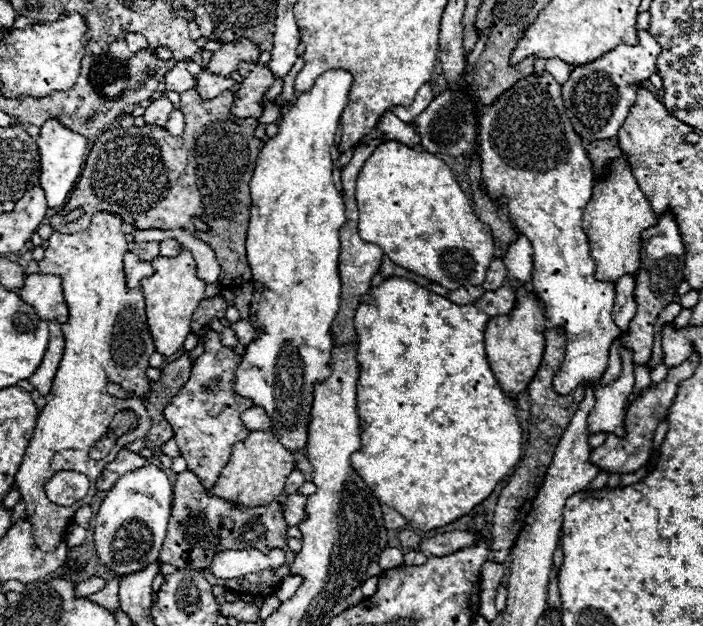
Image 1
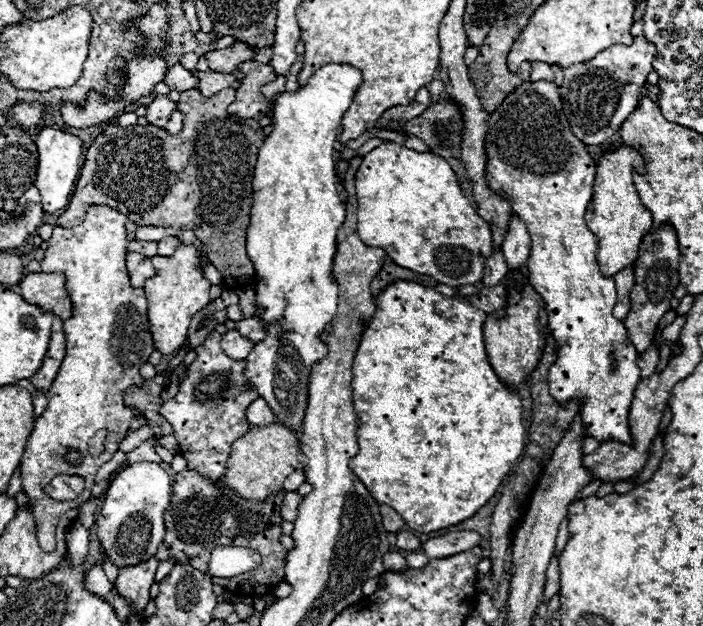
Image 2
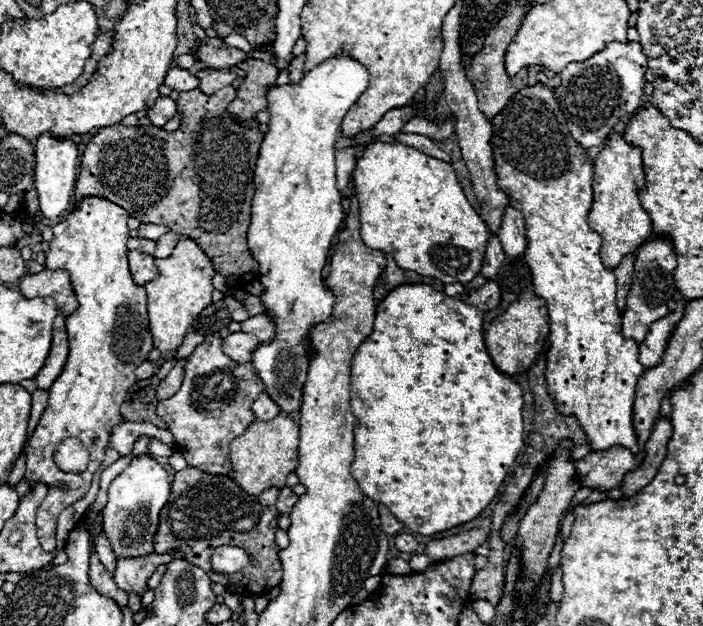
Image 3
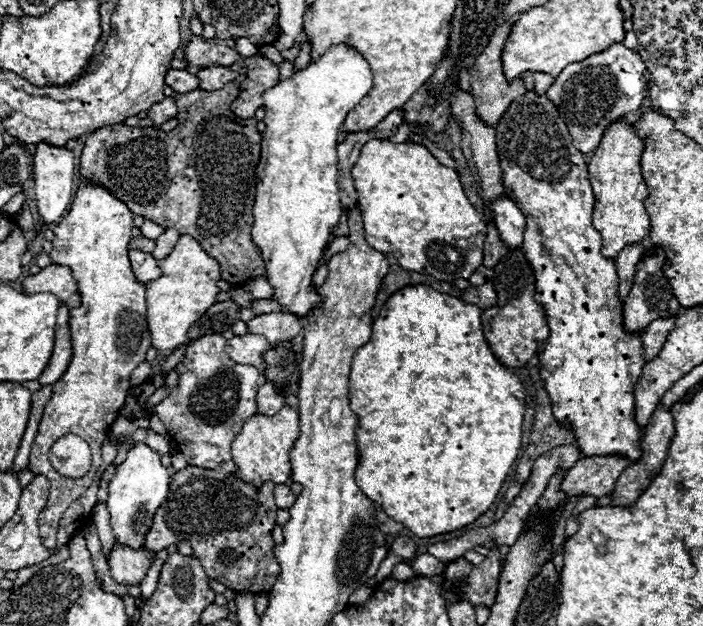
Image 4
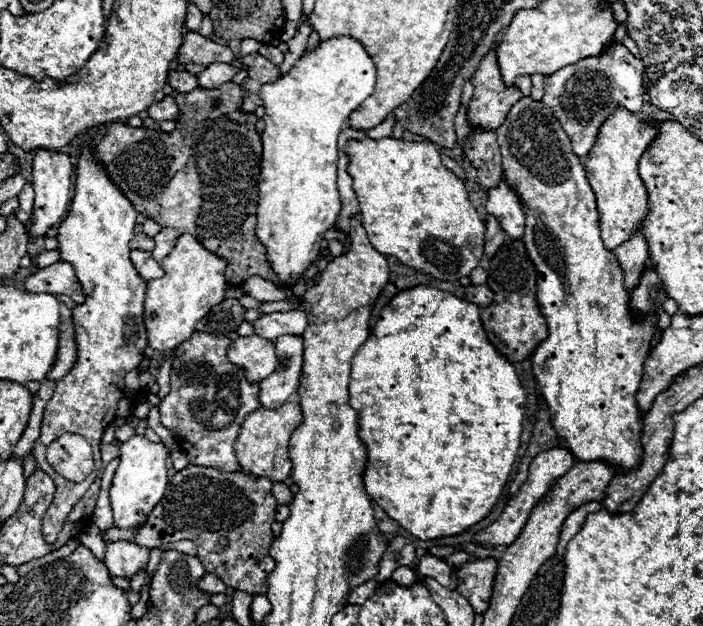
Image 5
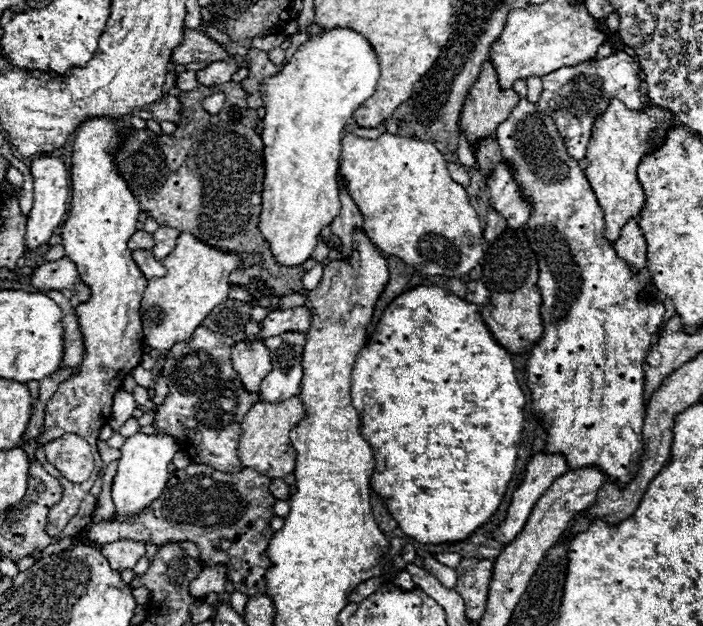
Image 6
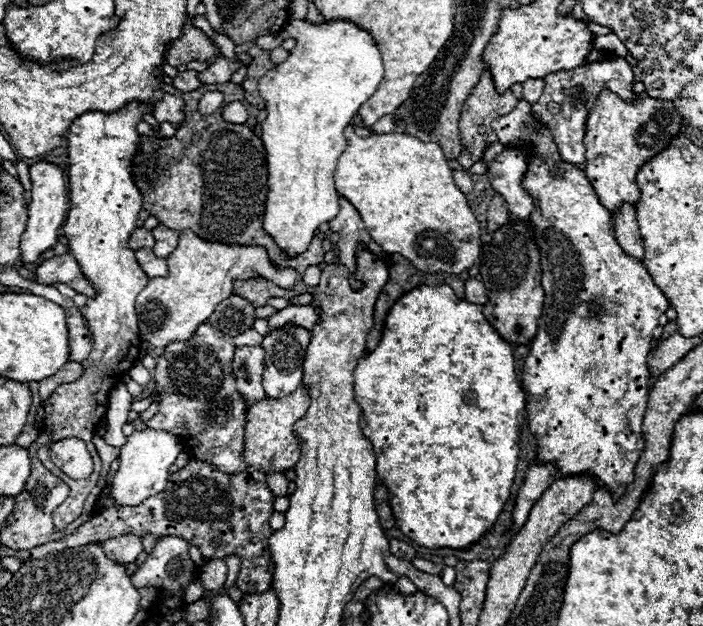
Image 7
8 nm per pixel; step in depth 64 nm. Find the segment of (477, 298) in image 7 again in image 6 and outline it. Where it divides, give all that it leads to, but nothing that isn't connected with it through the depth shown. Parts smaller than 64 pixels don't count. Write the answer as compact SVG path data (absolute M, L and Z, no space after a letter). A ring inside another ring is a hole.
M470 280L470 282L466 282L466 300L486 306L488 300L490 300L490 292L488 292L488 288L482 282Z

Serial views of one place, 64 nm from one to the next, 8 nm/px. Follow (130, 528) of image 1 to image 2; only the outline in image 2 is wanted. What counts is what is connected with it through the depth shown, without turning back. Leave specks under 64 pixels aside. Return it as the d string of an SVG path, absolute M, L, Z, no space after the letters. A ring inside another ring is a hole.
M136 462L122 470L106 490L104 504L96 516L98 538L116 566L138 564L156 554L164 536L164 510L170 504L172 480L154 462Z

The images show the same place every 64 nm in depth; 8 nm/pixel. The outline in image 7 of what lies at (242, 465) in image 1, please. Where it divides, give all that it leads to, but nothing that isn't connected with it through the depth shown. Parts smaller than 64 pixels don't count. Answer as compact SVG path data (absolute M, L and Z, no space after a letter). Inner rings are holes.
M302 384L284 398L264 398L252 404L252 408L248 408L246 424L244 424L246 426L244 460L248 466L254 466L260 472L270 472L270 470L286 472L288 468L296 466L296 462L300 460L300 442L294 436L294 424L304 416L308 402L310 402L308 388Z

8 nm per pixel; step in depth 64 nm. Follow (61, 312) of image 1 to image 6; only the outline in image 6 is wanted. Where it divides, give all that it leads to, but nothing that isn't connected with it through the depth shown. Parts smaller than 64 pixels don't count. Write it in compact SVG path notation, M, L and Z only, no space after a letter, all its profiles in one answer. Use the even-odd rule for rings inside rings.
M66 256L56 262L46 262L34 270L30 276L32 288L48 288L48 290L72 290L74 296L78 296L82 302L90 298L90 288L80 280L80 274L76 270L76 264L68 260Z

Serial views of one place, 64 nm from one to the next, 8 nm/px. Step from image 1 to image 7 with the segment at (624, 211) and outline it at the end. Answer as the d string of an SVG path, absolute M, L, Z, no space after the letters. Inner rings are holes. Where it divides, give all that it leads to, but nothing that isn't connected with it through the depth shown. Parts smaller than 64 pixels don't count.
M602 88L598 100L590 108L586 120L586 176L596 188L600 202L614 214L620 202L636 204L640 198L636 174L638 170L656 154L666 150L674 136L680 134L684 126L682 116L676 112L674 104L668 100L656 100L648 94L636 94L634 102L622 100L616 92Z

